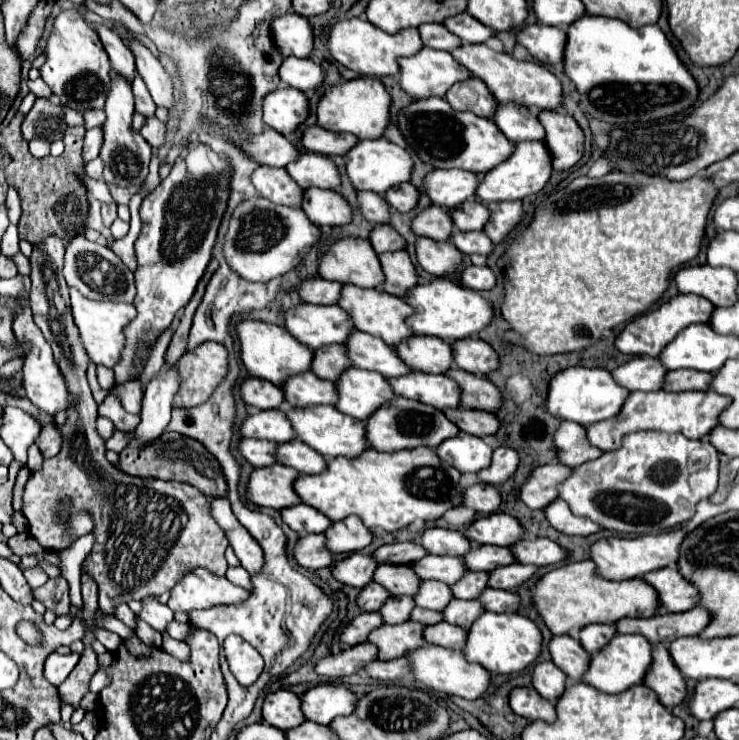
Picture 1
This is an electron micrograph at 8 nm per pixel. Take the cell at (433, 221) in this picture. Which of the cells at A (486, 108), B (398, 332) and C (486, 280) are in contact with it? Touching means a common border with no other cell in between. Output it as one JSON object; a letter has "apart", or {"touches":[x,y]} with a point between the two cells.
{"A":"apart","B":"apart","C":"apart"}

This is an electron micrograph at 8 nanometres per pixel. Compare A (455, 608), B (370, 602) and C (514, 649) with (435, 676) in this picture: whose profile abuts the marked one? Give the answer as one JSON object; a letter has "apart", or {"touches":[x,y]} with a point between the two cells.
{"A":"apart","B":"apart","C":{"touches":[477,663]}}

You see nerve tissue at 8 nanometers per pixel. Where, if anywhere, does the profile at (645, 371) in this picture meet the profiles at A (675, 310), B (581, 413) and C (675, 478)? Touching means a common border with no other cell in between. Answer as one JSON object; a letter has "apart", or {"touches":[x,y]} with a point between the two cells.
{"A":{"touches":[645,356]},"B":{"touches":[619,383]},"C":"apart"}

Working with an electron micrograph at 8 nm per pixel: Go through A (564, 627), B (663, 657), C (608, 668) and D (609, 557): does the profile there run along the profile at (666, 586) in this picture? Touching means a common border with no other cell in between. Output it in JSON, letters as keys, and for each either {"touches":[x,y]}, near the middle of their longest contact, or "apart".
{"A":{"touches":[654,590]},"B":"apart","C":"apart","D":{"touches":[659,569]}}

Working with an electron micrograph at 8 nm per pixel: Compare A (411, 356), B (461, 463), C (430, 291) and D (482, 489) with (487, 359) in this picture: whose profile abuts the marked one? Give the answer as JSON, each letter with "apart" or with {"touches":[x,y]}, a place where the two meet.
{"A":{"touches":[453,354]},"B":"apart","C":{"touches":[465,338]},"D":"apart"}

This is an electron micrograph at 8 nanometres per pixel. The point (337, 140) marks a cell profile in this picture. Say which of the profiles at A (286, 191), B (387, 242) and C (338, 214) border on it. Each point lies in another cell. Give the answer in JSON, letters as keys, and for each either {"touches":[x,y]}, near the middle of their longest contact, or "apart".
{"A":"apart","B":"apart","C":"apart"}

